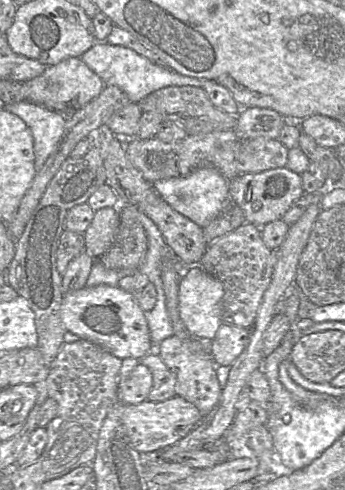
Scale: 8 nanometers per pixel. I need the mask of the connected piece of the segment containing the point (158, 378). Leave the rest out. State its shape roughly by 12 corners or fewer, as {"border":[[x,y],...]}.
{"border":[[154,346],[140,359],[152,372],[147,400],[176,396],[176,378]]}

